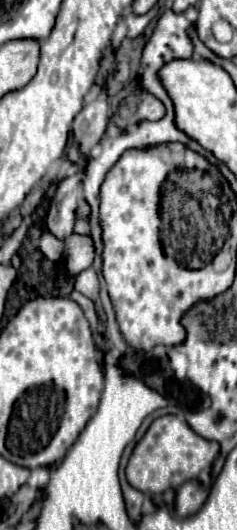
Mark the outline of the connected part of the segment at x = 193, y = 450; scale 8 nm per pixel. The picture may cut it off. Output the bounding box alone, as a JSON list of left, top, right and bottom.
[126,415,220,493]

